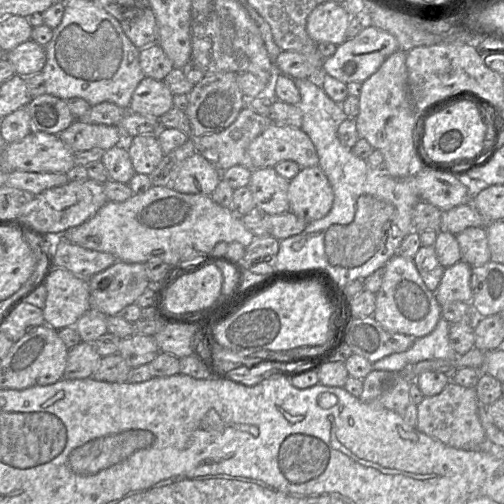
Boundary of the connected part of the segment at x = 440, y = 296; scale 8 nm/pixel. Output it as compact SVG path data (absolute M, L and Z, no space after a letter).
M464 260L445 268L440 284L435 291L438 303L440 305L452 301L471 303L471 275L472 266Z

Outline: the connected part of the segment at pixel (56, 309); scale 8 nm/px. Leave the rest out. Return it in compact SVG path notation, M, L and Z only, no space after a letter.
M51 268L43 279L43 286L47 290L43 308L45 324L57 331L74 326L91 308L88 280L76 277L65 268Z

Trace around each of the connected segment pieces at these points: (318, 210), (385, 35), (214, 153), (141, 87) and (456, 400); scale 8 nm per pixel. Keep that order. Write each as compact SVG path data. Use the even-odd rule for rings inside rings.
M318 166L302 168L290 180L288 189L290 212L306 223L325 217L332 208L334 192Z
M368 26L354 38L337 45L335 53L324 59L323 71L345 84L362 83L379 69L387 57L398 50L399 43L393 35L374 26Z
M244 107L236 120L223 131L189 138L193 139L196 152L222 172L236 165L249 167L248 146L271 123L270 117Z
M144 77L134 90L129 112L160 118L174 107L173 97L174 94L163 81Z
M451 380L439 394L424 396L417 408L417 428L448 446L463 450L479 449L487 441L479 418L476 388L463 387Z

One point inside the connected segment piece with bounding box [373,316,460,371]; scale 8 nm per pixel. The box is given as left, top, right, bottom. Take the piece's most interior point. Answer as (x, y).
(436, 345)

